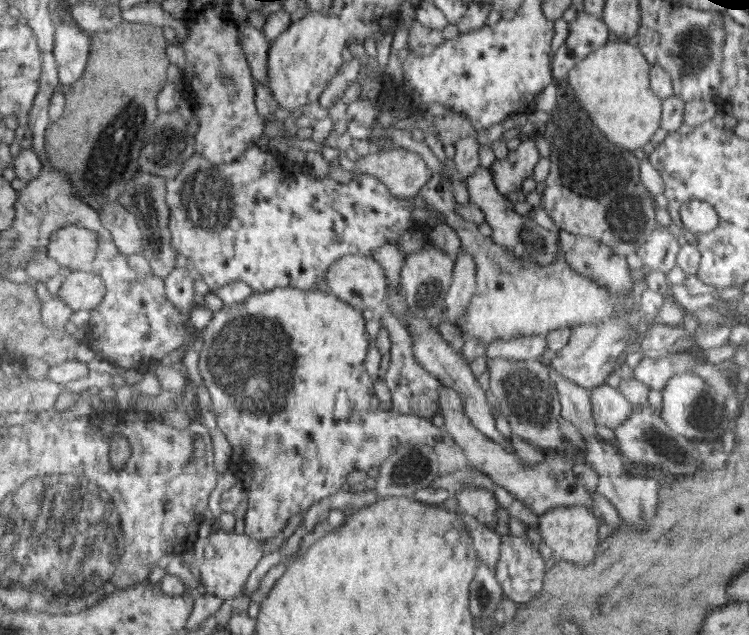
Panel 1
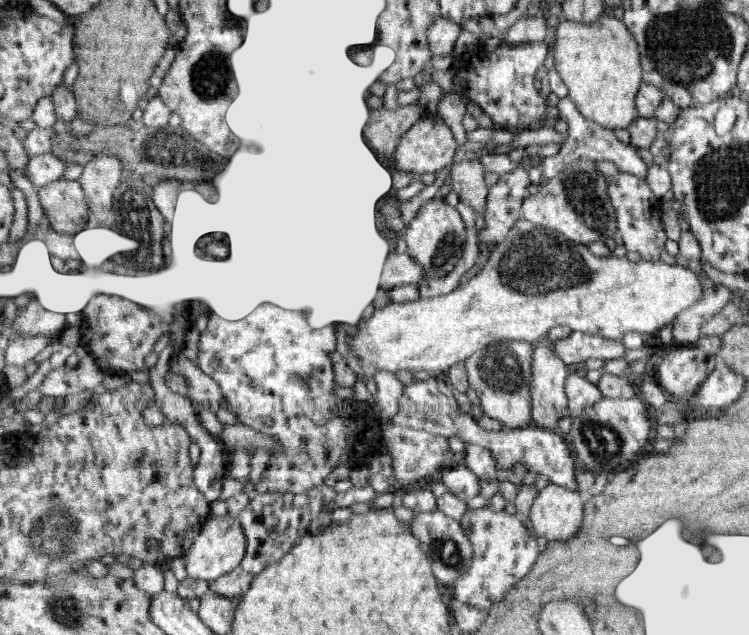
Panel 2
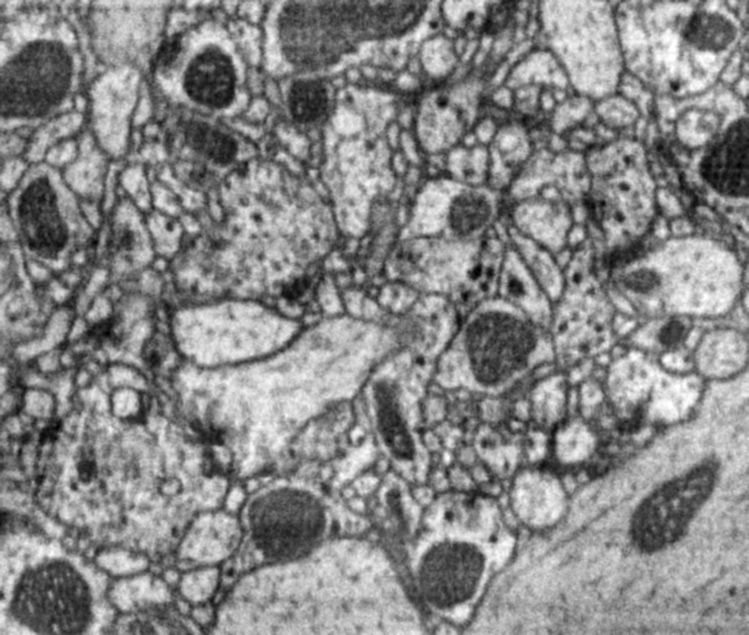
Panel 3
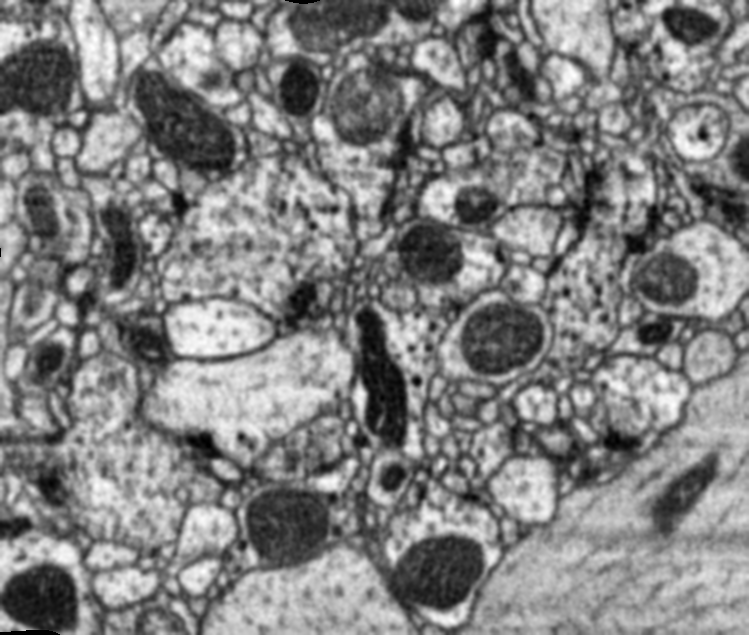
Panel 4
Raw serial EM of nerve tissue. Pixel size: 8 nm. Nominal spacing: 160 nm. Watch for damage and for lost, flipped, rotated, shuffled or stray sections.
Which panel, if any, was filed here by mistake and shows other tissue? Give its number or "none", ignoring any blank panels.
none

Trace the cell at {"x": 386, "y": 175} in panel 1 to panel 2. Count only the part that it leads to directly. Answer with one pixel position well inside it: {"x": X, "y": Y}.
{"x": 429, "y": 146}

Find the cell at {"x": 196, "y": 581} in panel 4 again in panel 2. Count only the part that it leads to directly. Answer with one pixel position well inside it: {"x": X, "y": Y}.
{"x": 218, "y": 612}

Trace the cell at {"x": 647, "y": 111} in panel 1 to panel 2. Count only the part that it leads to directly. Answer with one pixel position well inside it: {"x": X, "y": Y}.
{"x": 602, "y": 64}

